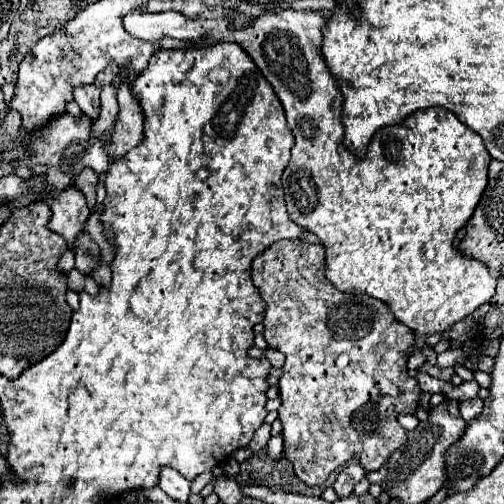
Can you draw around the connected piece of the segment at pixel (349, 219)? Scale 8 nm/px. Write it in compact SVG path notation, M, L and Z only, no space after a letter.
M289 8L265 12L255 18L249 28L229 30L227 18L189 20L177 12L135 10L133 14L127 14L123 26L129 34L143 40L171 36L197 42L203 34L209 34L207 44L237 42L245 46L247 54L251 54L279 96L287 114L287 126L295 136L291 160L283 172L287 212L293 222L321 238L327 250L327 278L341 292L369 294L383 300L399 322L405 322L405 326L409 326L417 336L443 332L449 324L473 314L477 306L489 302L495 294L495 278L489 274L487 266L453 248L455 230L467 224L487 186L487 166L491 156L485 150L481 136L461 124L447 108L427 108L409 114L403 124L389 126L389 134L373 136L363 158L357 158L347 150L343 146L341 122L343 94L339 90L339 80L331 74L321 54L321 32L327 18L329 16L323 10Z

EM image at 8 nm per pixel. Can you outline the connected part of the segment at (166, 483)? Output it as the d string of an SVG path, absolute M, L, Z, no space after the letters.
M161 466L159 470L159 488L175 500L187 500L191 494L189 480L185 480L177 470L169 466Z

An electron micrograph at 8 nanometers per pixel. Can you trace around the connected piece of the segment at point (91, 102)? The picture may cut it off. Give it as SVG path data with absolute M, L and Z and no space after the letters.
M81 86L75 92L75 102L79 108L91 118L91 122L97 122L99 112L101 112L101 102L99 102L99 88L97 86Z

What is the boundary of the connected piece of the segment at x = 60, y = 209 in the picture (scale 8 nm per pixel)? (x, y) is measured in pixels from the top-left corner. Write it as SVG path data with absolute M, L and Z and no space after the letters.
M69 186L53 194L51 212L53 216L49 220L49 228L61 234L67 242L73 242L73 238L83 230L85 220L91 214L85 196L75 186Z

